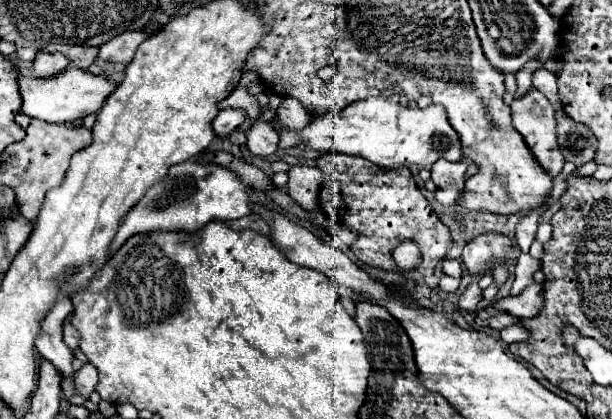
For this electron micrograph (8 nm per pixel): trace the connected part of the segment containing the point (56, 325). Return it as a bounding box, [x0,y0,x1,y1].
[35,298,75,380]

